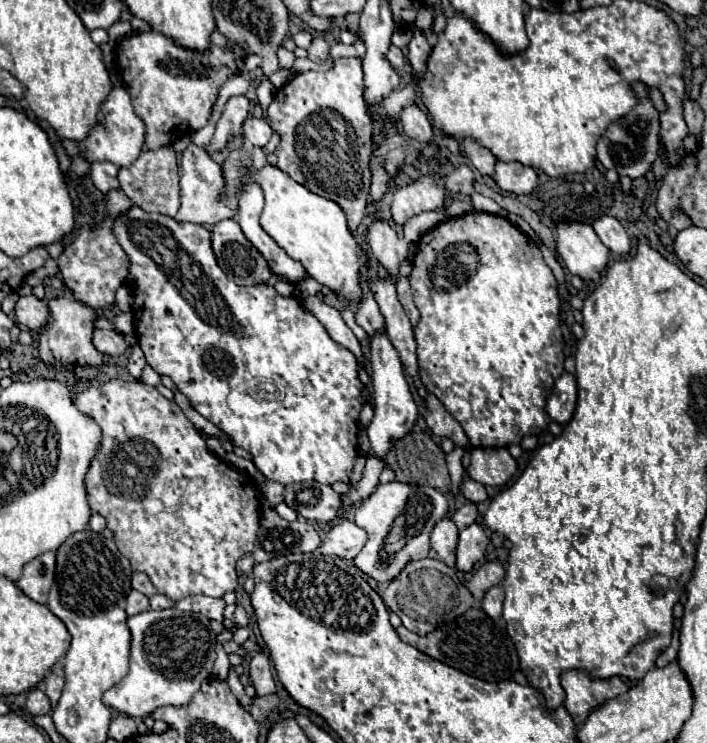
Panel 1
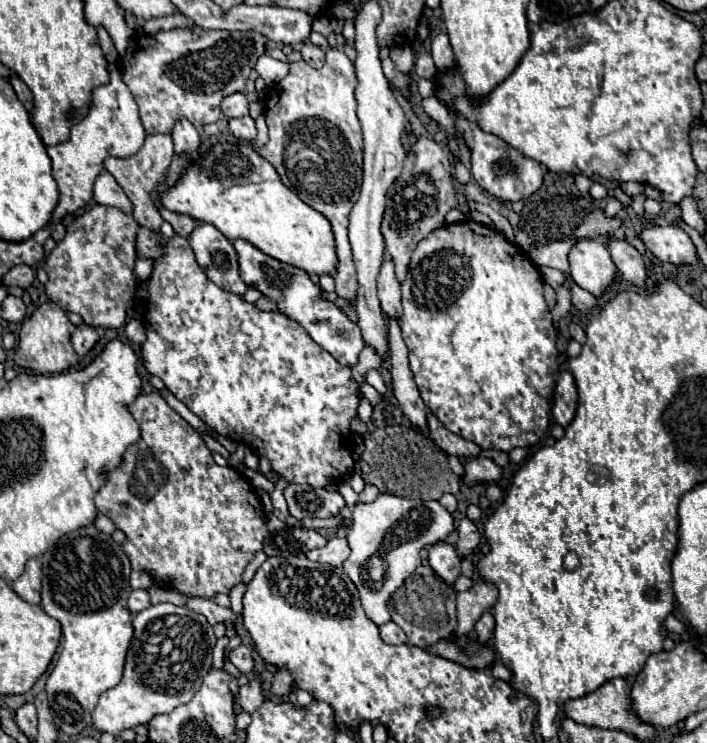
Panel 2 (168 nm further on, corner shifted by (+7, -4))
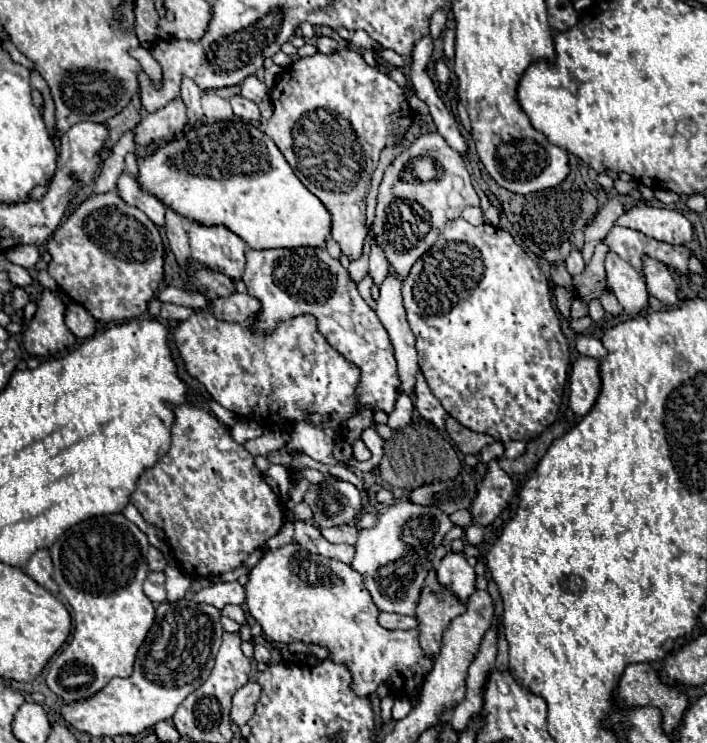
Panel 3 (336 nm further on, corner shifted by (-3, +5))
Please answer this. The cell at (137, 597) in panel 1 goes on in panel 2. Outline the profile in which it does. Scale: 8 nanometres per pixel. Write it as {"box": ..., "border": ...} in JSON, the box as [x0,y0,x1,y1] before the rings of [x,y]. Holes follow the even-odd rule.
{"box":[128,589,150,615],"border":[[[142,589],[132,591],[132,593],[130,593],[130,597],[128,597],[128,609],[130,609],[130,613],[132,613],[132,615],[136,615],[136,613],[140,613],[140,611],[142,611],[142,609],[146,609],[146,607],[150,607],[148,591],[142,591]]]}

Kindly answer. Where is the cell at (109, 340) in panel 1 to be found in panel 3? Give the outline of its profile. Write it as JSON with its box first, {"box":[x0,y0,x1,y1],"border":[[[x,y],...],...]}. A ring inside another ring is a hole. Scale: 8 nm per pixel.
{"box":[64,302,96,338],"border":[[[70,302],[66,306],[66,316],[64,322],[68,326],[68,330],[76,336],[76,338],[88,338],[94,334],[96,330],[96,320],[86,312],[84,306]]]}

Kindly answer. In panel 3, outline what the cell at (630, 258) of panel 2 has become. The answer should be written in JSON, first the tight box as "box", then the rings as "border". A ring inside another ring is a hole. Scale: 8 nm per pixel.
{"box":[644,258,678,306],"border":[[[644,258],[644,276],[646,276],[646,284],[648,290],[654,298],[658,298],[662,304],[666,306],[676,306],[678,300],[678,286],[672,278],[672,274],[668,272],[668,268],[652,258]]]}

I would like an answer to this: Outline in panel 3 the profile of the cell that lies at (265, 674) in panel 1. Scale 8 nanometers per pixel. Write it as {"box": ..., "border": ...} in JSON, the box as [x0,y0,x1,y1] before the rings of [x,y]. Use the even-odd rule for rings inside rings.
{"box":[230,682,260,724],"border":[[[248,682],[246,686],[242,686],[234,698],[232,698],[232,712],[230,712],[230,720],[234,724],[246,724],[252,714],[254,714],[254,706],[260,700],[260,684],[258,682]]]}

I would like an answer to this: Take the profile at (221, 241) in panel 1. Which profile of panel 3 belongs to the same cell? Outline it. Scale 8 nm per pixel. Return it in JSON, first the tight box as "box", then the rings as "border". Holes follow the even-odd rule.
{"box":[188,222,246,280],"border":[[[190,222],[188,238],[192,248],[192,264],[222,272],[232,280],[240,280],[246,264],[246,242],[224,226],[202,226]]]}

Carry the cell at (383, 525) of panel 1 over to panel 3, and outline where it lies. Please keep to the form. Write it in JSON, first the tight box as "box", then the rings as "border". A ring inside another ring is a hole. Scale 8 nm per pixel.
{"box":[352,496,454,616],"border":[[[402,496],[394,498],[392,506],[380,504],[376,508],[378,524],[368,530],[360,530],[356,542],[356,556],[352,568],[362,576],[374,604],[382,612],[396,612],[406,616],[416,616],[416,604],[424,588],[424,580],[432,568],[434,550],[440,546],[446,532],[454,526],[450,518],[440,510],[440,506],[418,506]],[[404,558],[406,568],[382,568]]]}

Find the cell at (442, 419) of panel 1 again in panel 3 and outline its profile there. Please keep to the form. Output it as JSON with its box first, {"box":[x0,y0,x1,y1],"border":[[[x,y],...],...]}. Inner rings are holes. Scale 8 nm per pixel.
{"box":[446,418,492,454],"border":[[[446,418],[446,432],[450,434],[450,438],[454,440],[456,448],[464,454],[478,454],[486,444],[492,442],[492,438],[488,434],[478,434],[472,432],[468,428],[464,428],[460,422],[456,422],[454,418]]]}

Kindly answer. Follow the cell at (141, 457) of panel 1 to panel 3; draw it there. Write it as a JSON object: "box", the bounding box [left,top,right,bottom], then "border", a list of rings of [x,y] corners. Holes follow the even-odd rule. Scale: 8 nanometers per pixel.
{"box":[130,404,286,578],"border":[[[188,404],[176,408],[172,446],[154,468],[140,476],[130,502],[140,510],[144,520],[166,532],[176,562],[182,564],[182,572],[190,578],[210,578],[232,572],[282,528],[286,516],[280,496],[272,492],[262,478],[262,472],[254,464],[254,456],[242,444],[234,442],[230,430],[216,416],[204,408]]]}

